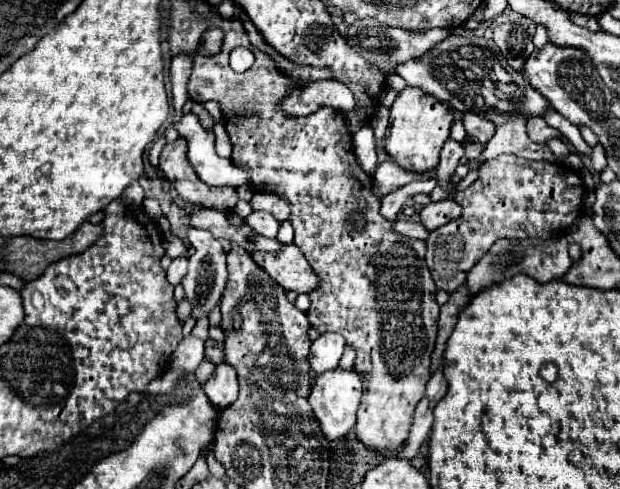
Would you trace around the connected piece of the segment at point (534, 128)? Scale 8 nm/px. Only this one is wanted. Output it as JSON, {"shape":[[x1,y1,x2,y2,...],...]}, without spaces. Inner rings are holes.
{"shape":[[531,118,527,122,527,130,529,130,529,138,533,142,539,142,539,144,547,144,551,138,561,138,563,140,561,132,551,128,543,118]]}

